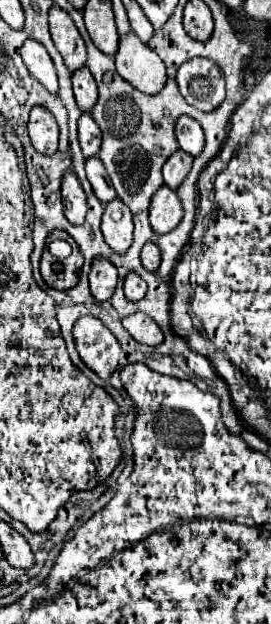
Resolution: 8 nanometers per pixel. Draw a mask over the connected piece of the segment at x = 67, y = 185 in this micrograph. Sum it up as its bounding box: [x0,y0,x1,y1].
[61,171,87,225]

